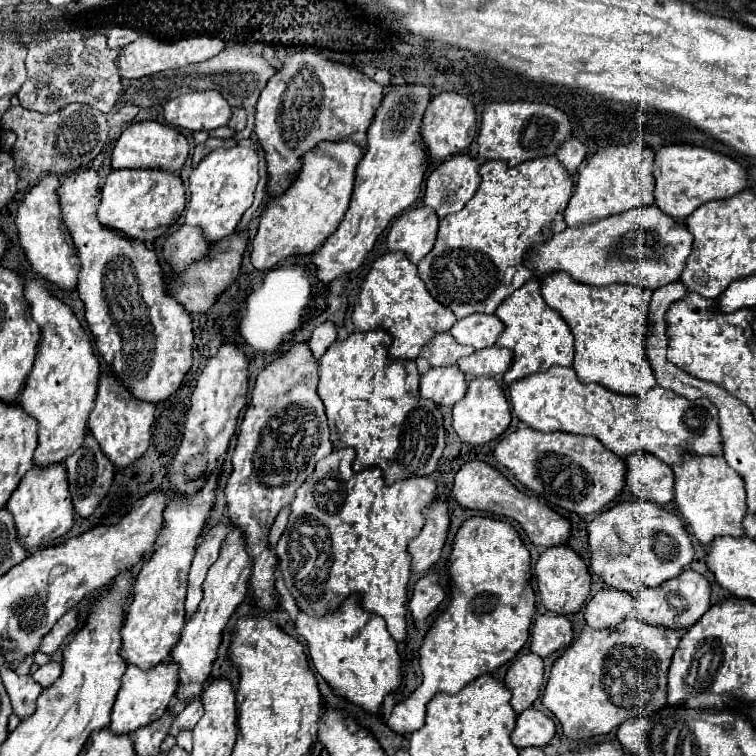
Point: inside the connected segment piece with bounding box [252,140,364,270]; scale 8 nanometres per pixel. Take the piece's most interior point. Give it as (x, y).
(297, 222)

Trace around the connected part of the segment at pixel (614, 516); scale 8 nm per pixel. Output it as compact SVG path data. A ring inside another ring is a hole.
M618 502L616 506L596 514L588 524L588 544L592 552L590 566L594 574L598 574L608 586L626 590L632 596L640 594L648 586L660 586L662 582L676 578L694 558L694 546L682 520L656 502ZM660 532L668 534L676 548L680 548L680 552L668 560L662 560L654 552L654 538Z

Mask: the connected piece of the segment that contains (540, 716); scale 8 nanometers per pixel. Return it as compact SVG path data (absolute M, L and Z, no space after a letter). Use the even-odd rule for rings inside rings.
M528 708L516 718L516 728L512 732L512 742L518 748L526 746L546 746L554 736L554 722L540 710Z

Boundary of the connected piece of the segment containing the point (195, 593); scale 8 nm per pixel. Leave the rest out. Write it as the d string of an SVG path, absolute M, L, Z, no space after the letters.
M224 524L214 526L208 534L202 536L198 548L196 548L196 556L192 560L192 568L190 568L190 578L188 578L188 596L186 596L186 618L192 618L192 614L196 614L196 608L202 602L202 584L206 580L206 572L208 568L218 560L218 552L222 546L222 540L226 538L228 528Z

